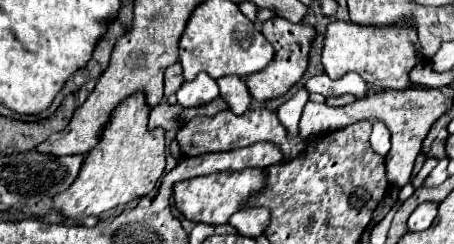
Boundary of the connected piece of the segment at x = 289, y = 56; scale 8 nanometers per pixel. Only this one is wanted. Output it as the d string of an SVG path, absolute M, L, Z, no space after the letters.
M274 16L274 18L270 18L270 20L266 20L262 24L262 34L274 46L274 58L264 70L244 78L252 98L258 100L258 102L266 102L270 98L284 96L290 90L290 86L300 80L300 76L308 68L308 52L310 52L312 40L316 36L316 30L312 26L308 26L308 24L292 24L292 22L284 20L284 18Z

